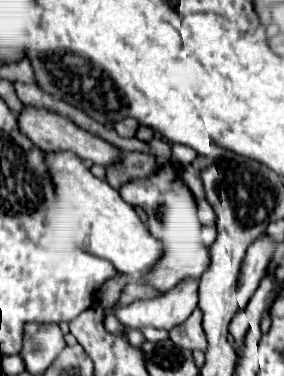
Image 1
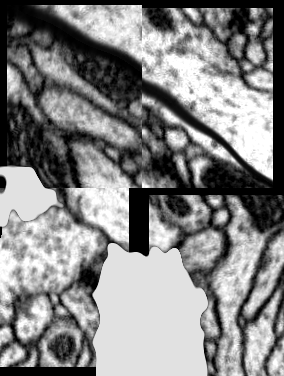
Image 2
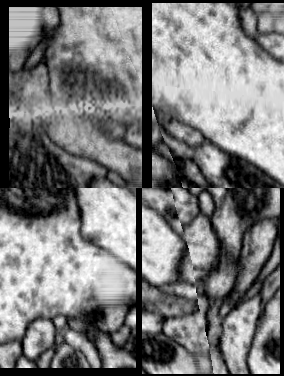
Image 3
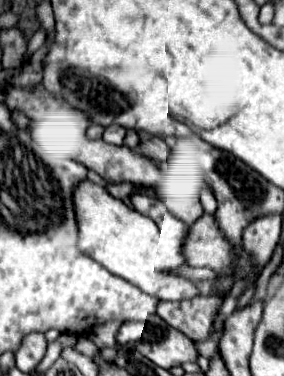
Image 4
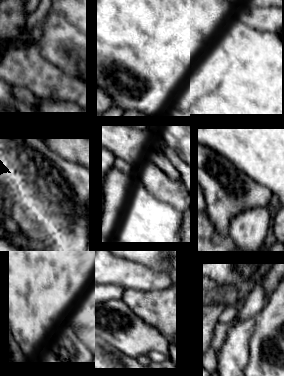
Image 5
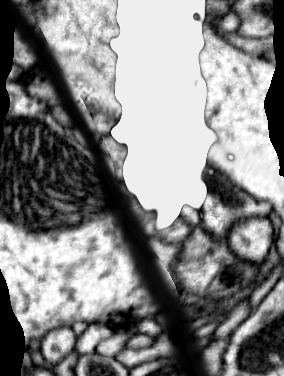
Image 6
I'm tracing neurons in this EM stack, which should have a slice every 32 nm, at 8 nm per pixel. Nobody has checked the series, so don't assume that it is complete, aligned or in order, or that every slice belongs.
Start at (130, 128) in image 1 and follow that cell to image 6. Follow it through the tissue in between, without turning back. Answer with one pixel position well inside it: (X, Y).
(103, 125)

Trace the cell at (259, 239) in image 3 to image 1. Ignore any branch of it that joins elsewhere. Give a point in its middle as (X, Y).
(258, 257)

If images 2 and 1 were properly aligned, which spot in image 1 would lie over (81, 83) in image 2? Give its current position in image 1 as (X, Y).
(65, 107)

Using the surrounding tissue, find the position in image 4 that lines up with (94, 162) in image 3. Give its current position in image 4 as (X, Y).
(74, 160)

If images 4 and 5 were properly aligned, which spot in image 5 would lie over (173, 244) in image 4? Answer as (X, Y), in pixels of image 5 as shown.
(163, 232)

